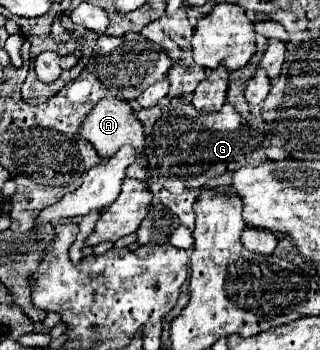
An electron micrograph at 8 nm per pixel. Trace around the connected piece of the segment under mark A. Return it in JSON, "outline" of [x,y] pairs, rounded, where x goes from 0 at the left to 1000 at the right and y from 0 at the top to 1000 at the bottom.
{"outline":[[[325,280],[325,286],[300,291],[300,303],[275,326],[275,337],[256,349],[250,377],[306,429],[306,440],[325,457],[344,451],[356,434],[369,434],[375,417],[388,417],[388,411],[419,417],[419,429],[431,434],[431,457],[394,486],[394,503],[463,520],[463,457],[456,457],[456,440],[450,440],[450,400],[456,400],[450,366],[444,366],[444,349],[425,337],[425,326],[419,326],[419,314],[406,309],[400,291],[388,291],[375,280]]]}

